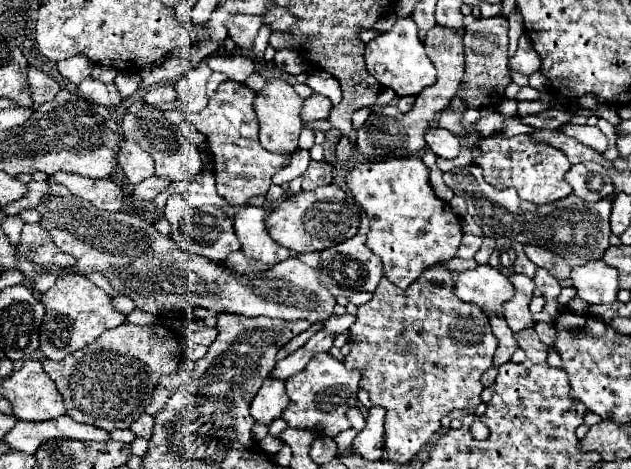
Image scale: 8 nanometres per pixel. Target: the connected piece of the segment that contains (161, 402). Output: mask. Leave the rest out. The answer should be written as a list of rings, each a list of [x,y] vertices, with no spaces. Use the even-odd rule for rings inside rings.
[[[158,385],[158,387],[154,389],[154,393],[152,393],[152,403],[148,405],[148,409],[146,409],[146,413],[154,417],[154,415],[156,415],[156,413],[158,413],[158,411],[160,411],[160,409],[162,409],[162,407],[166,405],[166,401],[168,401],[168,397],[170,397],[170,391]]]

